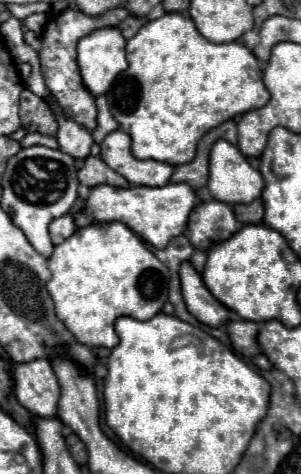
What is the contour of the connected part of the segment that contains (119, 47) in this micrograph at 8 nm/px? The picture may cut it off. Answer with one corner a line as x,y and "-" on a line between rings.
100,28
78,42
78,70
84,88
94,98
104,94
114,78
128,68
124,44
118,28

